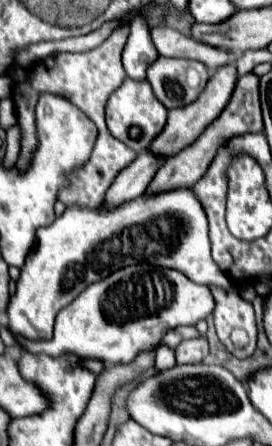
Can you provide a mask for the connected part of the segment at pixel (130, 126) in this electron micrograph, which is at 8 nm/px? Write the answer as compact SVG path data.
M127 78L107 100L105 104L105 122L109 132L121 140L125 146L129 146L135 152L143 152L149 148L153 138L165 128L167 122L167 108L153 96L153 90L149 88L149 82L137 82Z

